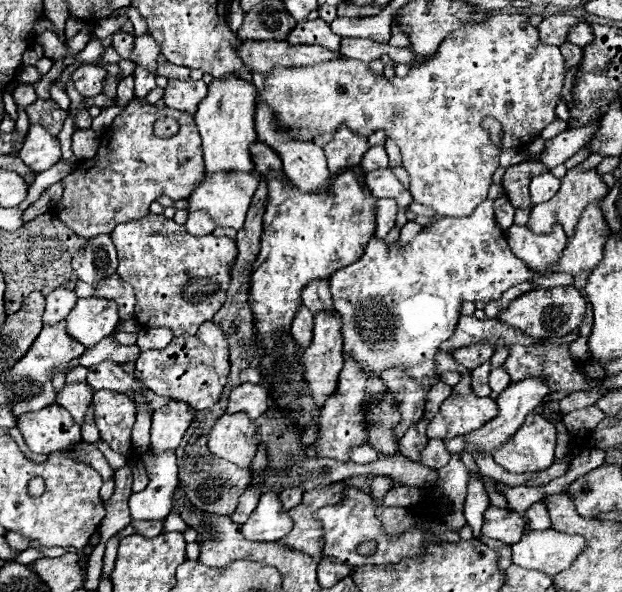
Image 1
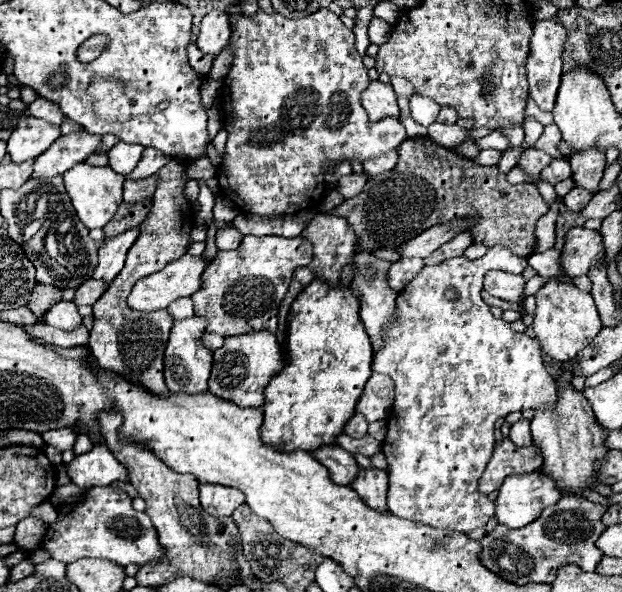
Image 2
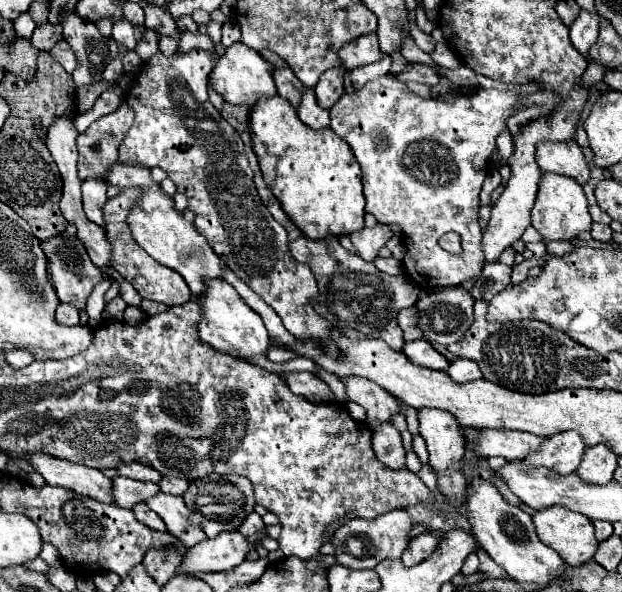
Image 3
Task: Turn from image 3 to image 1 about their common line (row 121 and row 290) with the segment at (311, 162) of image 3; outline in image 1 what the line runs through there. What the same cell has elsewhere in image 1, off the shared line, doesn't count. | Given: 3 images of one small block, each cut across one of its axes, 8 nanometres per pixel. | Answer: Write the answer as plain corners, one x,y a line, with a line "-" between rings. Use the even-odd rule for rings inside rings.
360,166
342,170
332,176
328,192
302,192
284,178
282,192
268,196
268,206
262,216
260,252
250,282
250,308
266,348
278,344
278,330
290,328
302,288
310,280
330,278
336,270
358,260
374,236
376,200
370,196
362,178
364,172

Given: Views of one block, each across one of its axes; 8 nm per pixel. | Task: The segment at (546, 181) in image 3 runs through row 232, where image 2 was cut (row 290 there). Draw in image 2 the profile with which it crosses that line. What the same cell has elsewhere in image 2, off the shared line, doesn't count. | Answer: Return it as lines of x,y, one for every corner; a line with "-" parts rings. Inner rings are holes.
550,280
544,288
536,294
536,314
532,322
532,330
542,344
542,352
558,362
572,360
598,332
602,330
602,322
598,318
596,304
588,292
578,290
574,284
564,284

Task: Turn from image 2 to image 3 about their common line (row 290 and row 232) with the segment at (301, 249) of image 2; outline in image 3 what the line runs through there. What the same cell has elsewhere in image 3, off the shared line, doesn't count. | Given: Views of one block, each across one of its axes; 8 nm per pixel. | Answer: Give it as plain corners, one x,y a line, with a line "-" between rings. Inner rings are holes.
190,50
188,54
172,54
152,56
142,72
138,74
136,86
130,90
134,98
128,98
128,104
136,112
136,120
128,130
124,142
120,144
120,158
124,162
146,164
148,168
160,166
168,172
168,178
176,184
176,190
188,198
188,210
196,214
194,228
202,234
218,258
228,266
236,266
234,274
246,282
280,318
284,328
296,338
318,338
326,352
336,356
338,350
330,340
328,322
314,310
314,298
318,298
316,280
312,278
312,270
306,264
296,264
288,250
288,234
286,230
272,218
266,206
260,202
260,196
252,182
252,170
242,152
242,140
236,130
220,116
220,112
208,102
208,76
214,68
214,58
204,50

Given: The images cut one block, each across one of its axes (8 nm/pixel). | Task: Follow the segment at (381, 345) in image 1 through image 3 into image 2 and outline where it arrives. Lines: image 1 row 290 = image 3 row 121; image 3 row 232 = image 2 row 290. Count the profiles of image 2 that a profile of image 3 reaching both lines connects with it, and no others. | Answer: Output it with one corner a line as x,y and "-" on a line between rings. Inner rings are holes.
492,246
488,248
488,254
478,258
478,260
468,260
466,256
458,256
458,258
450,258
444,260
436,266
424,266
422,272
398,294
396,298
396,320
384,330
384,342
382,348
374,354
374,362
372,362
372,372
380,372
380,374
388,374
394,384
396,384
396,400
394,400
394,412
390,412
388,418
388,434
384,440
384,456
388,462
388,476
390,476
390,490
388,490
388,510
394,516
402,516
406,520
414,520
420,524
428,524
432,528
444,528
444,530
452,530
452,532
470,532
474,528
486,526
488,518
494,516
494,502
488,500
488,496
478,492
478,480
486,468
486,464
490,462
492,450
494,450
494,424
500,418
506,418
510,412
522,412
522,410
538,410
538,408
554,408
556,404
556,384
554,384
554,376
548,374
544,362
542,362
542,350
538,346
538,342
534,338
530,338
528,334
518,334
510,328
508,322
504,322
502,318
494,318
490,314
490,306
486,306
486,302
482,300
480,292
482,292
482,278
488,270
504,270
510,274
522,274
524,268
528,266
526,258
518,258
514,256
506,246
-
454,286
458,290
458,300
450,302
446,300
444,292
446,288

